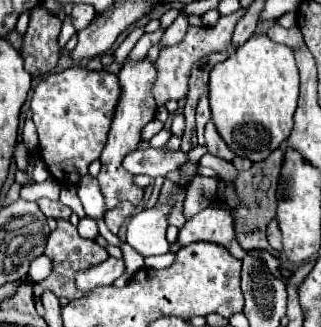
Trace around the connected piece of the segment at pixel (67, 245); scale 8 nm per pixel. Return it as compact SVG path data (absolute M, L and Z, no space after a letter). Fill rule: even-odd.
M58 220L58 228L50 234L48 242L46 242L46 252L44 252L52 262L54 262L54 268L52 268L52 274L42 280L40 284L34 284L34 294L36 298L40 298L44 294L44 290L50 290L54 292L58 298L68 298L68 300L76 300L76 298L84 298L88 296L86 292L78 290L74 278L80 270L88 270L90 266L96 266L100 262L104 262L108 258L108 252L104 248L100 248L94 240L84 240L78 236L76 228L68 222L68 220ZM100 260L100 262L98 262Z

